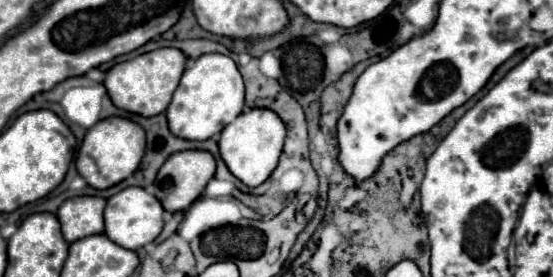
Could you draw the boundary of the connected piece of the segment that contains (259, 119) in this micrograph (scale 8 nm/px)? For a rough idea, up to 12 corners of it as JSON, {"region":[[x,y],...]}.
{"region":[[249,109],[221,131],[229,171],[249,187],[277,167],[285,125]]}

